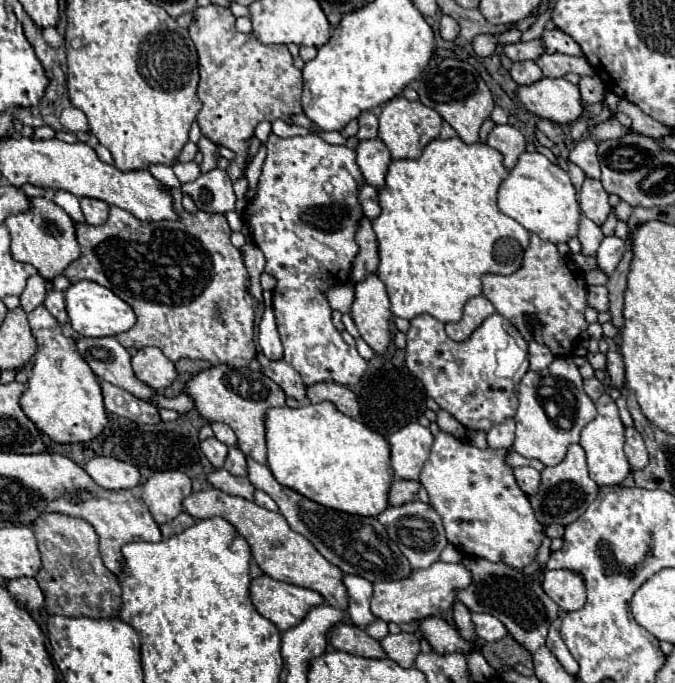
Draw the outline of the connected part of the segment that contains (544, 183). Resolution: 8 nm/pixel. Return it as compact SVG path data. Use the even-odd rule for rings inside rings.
M534 151L534 153L522 153L516 167L510 171L508 179L500 185L498 191L498 207L508 217L516 219L522 227L526 227L530 233L542 237L544 241L550 241L554 245L566 243L578 233L580 225L580 205L578 205L578 191L570 181L570 175L552 163L546 155Z

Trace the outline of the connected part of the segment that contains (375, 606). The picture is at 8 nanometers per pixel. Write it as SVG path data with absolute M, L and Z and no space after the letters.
M436 561L428 569L410 571L406 577L398 581L380 581L374 583L374 597L372 597L372 613L390 623L412 623L430 615L440 615L450 619L452 605L456 603L456 593L466 589L472 581L470 569L464 563L444 563Z

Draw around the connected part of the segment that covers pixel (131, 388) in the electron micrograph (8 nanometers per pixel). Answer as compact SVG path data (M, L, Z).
M98 337L98 339L78 339L78 353L88 361L92 371L116 385L124 391L132 393L134 397L152 403L154 395L158 393L154 387L146 385L136 377L130 365L130 353L116 341L116 337Z

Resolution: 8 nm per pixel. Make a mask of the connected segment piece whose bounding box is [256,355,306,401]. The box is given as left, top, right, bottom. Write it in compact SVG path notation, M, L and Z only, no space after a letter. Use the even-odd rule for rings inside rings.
M258 355L256 359L262 365L262 373L266 377L270 377L274 383L278 383L288 397L294 397L298 401L306 399L306 385L304 385L302 377L298 375L298 371L292 365L288 365L282 359L280 361L270 361L264 355Z

